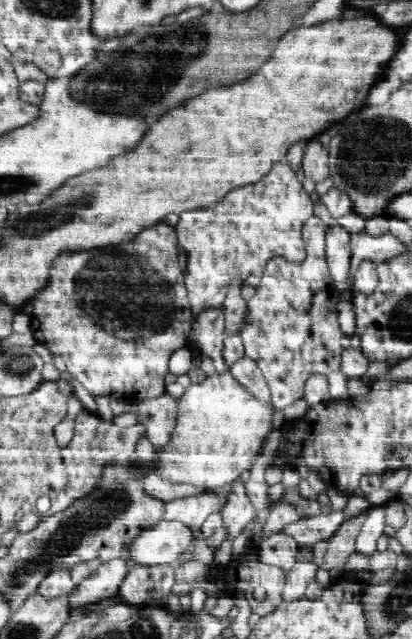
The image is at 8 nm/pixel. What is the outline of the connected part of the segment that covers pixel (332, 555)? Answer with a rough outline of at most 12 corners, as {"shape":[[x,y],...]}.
{"shape":[[368,511],[347,518],[331,537],[320,565],[346,565]]}

